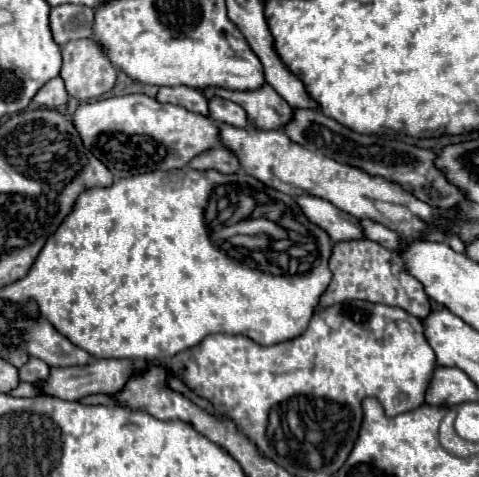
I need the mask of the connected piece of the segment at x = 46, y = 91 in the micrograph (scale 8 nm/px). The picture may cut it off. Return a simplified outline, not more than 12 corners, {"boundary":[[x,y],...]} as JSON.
{"boundary":[[60,76],[44,84],[34,100],[46,108],[66,104],[68,92]]}

